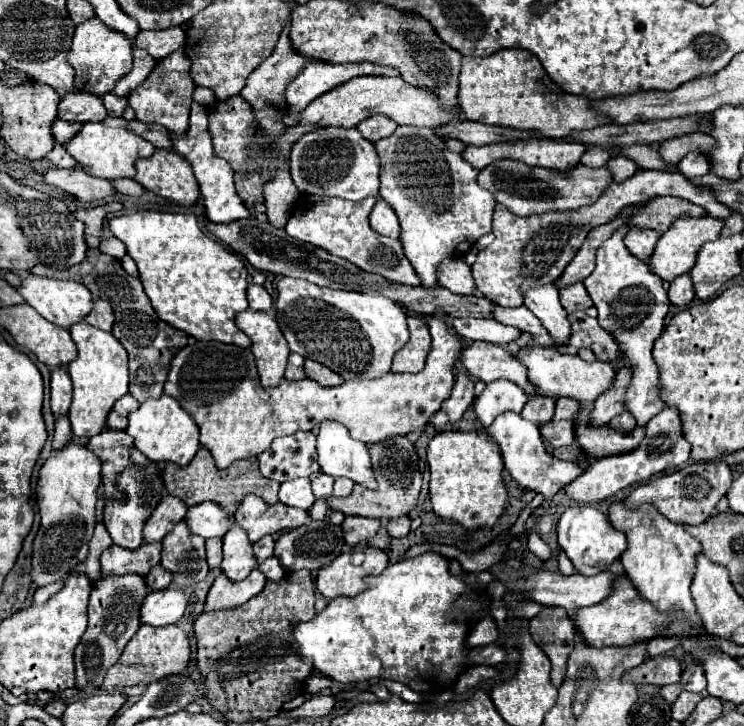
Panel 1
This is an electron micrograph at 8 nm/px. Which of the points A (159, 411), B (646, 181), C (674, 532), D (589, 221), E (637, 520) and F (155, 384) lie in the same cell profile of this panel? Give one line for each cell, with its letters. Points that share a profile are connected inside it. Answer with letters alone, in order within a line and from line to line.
A
B D
C E
F

